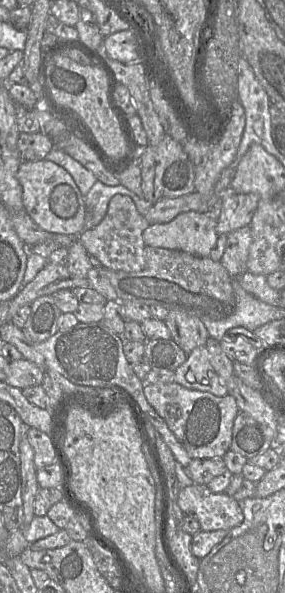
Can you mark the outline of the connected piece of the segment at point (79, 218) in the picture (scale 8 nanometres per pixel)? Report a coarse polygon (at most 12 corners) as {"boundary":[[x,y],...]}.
{"boundary":[[22,161],[24,210],[40,228],[80,235],[84,197],[63,167]]}

